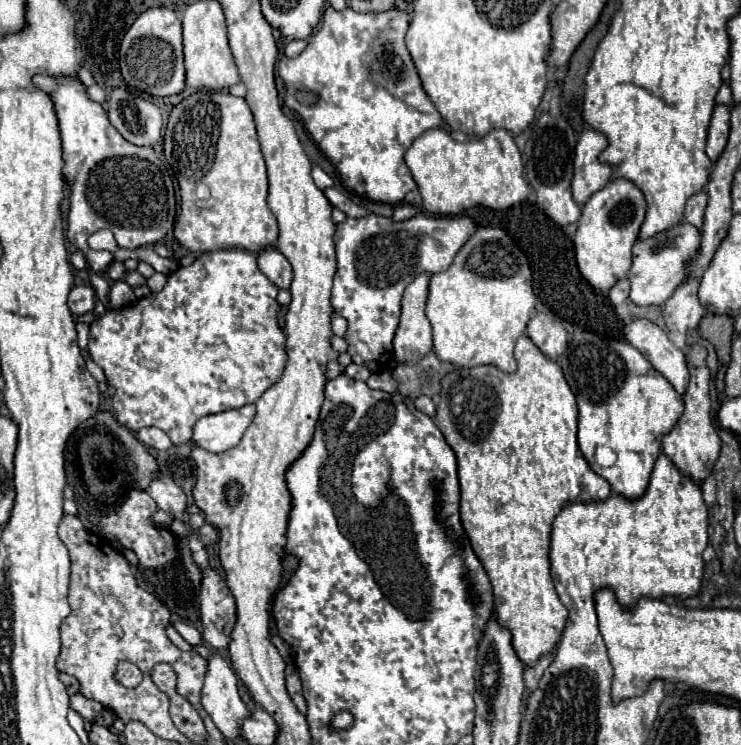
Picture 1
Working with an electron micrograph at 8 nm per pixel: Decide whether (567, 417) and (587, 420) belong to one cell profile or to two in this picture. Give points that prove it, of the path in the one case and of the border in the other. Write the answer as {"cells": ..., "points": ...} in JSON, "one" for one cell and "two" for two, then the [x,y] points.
{"cells":"two","points":[[560,364],[565,380],[577,399],[579,412],[577,440],[579,450],[581,450],[587,462],[589,462],[591,468],[599,474]]}

